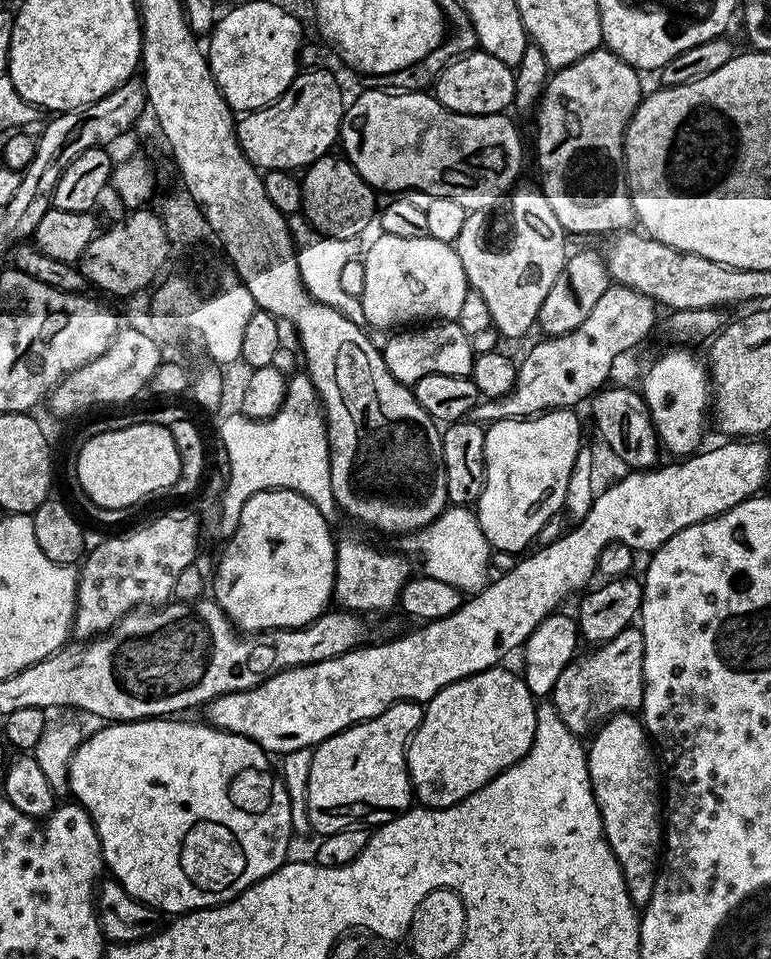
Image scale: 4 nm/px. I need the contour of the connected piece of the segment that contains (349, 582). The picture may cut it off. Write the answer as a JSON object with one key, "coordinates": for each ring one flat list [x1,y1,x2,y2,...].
{"coordinates":[[352,536,339,537,336,540,335,603,340,603,337,605,341,609,361,614,388,612,392,607,395,609,399,605,404,584,414,572,408,565,409,557,396,552,383,552,382,549,375,548,364,540,355,540]]}

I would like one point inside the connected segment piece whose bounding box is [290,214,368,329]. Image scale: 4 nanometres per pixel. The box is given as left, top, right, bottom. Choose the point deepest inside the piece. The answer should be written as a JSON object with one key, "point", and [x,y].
{"point":[321,259]}

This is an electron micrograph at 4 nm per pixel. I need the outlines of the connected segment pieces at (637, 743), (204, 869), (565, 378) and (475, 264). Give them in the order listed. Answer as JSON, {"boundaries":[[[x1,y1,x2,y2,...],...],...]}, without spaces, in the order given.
{"boundaries":[[[616,714,605,719,591,740,592,745,589,743,586,748,588,773,592,779,592,793,600,807,604,837,608,839,614,858,618,858,633,904,643,906,650,902,650,894,654,894,656,877,662,868,662,772,652,765,654,752,639,715]],[[149,718,146,720,126,720,123,722,108,722,100,728,96,733,85,735,84,741,80,743,74,755,72,755,72,761,68,766,68,792,73,796,75,803,81,804,83,808,90,814,90,818,94,822,96,827,96,833,100,839,100,849,104,852,104,863,110,869,112,867,111,875,120,883,130,895,138,902,142,902,146,906,155,908,157,912,161,914,183,914,185,912,196,912,199,908,215,908,218,904,224,904,228,900,233,900,234,897,240,896,251,884,256,884,262,878,266,878,274,870,278,870,289,859,288,856,288,843,294,840,294,833,292,831,292,815,290,814,290,798,288,792,284,789,284,781,278,775,277,769,274,764,271,764,269,753,264,749,257,746,254,741,247,740,245,736,239,736,238,734,230,734,226,730,221,728,214,728,207,722,201,722,199,724,196,720,184,720,188,718]],[[611,286,606,289,605,293,602,294,602,298,598,299,598,302,594,305,594,310,590,311,587,315,586,320,582,322,577,329,574,329,572,333,567,333,565,336,554,336,551,338,540,338,540,341,529,350,524,356,524,361,519,361,518,367,516,369,516,383,512,385,511,392,507,392,504,396,497,396,495,398,484,398,481,399,480,403,476,406,476,411,474,413,475,419,480,422,495,422,498,420,522,420,525,418,531,418,534,416,539,416,541,412,545,410,551,410,554,408,567,408,569,410,575,409,577,406,575,404,580,404,587,401,589,398,596,395,601,388,605,387,609,383,608,375,612,372,612,367,616,364,616,359,619,358,623,352,628,352,631,350,635,344,640,344,648,335,652,332,652,327,657,327,658,318,656,322,656,311,658,311,657,305,649,298,649,296,644,296,640,292,635,292,629,288,622,288,619,286]],[[517,187,507,204,508,216,512,219,512,241,508,248,491,252,484,245,484,231,488,228,484,212,468,213,466,226,462,226,462,234,458,234,454,245,462,270,466,270,469,289,482,296,489,311,491,327,505,341,516,340,533,331,542,302,557,281,566,259,564,227,562,222,558,222,554,210,550,210,550,202,539,187]]]}

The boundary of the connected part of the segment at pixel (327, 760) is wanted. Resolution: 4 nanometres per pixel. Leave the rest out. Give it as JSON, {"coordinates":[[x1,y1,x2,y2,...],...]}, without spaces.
{"coordinates":[[399,700,382,714,360,724,351,724,328,740,317,744,312,754,308,783,308,823,321,837,353,826,379,826,401,816,414,804,412,782,408,778,408,741,422,722,424,709,415,700]]}

